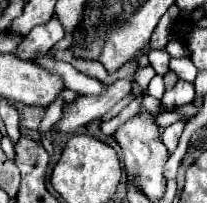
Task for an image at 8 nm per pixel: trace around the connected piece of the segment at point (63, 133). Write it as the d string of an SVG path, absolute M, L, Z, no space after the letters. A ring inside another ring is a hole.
M133 75L119 79L109 85L109 91L99 97L85 97L79 95L71 103L63 103L63 117L53 125L59 137L67 137L75 129L101 119L117 101L121 101L129 91L131 91Z

